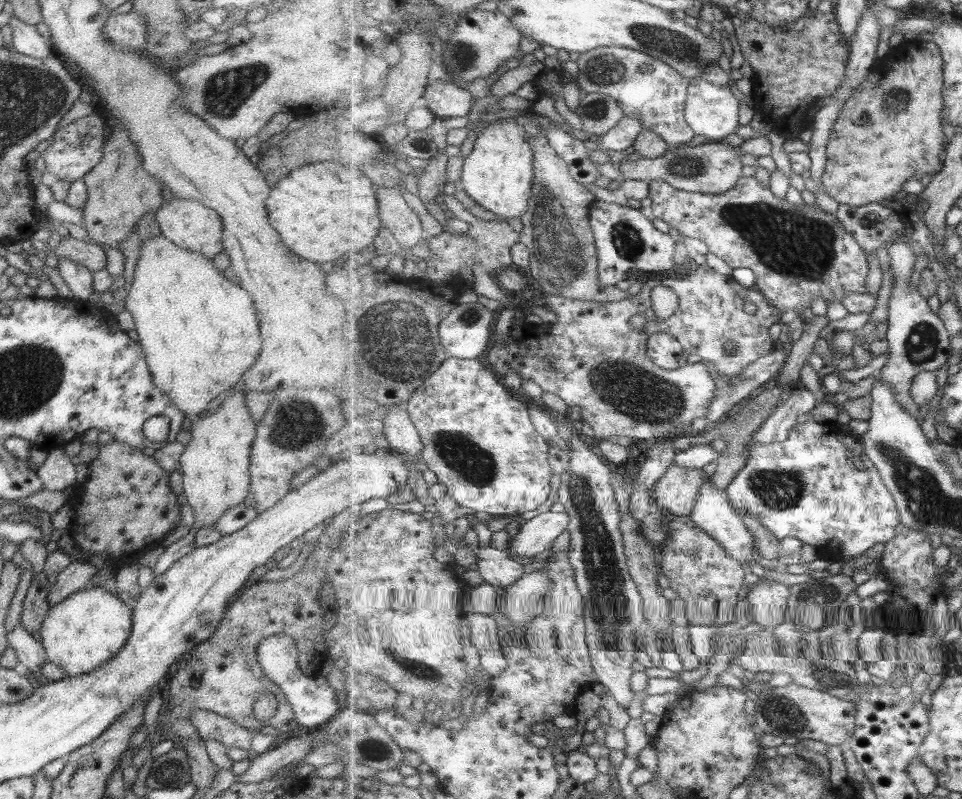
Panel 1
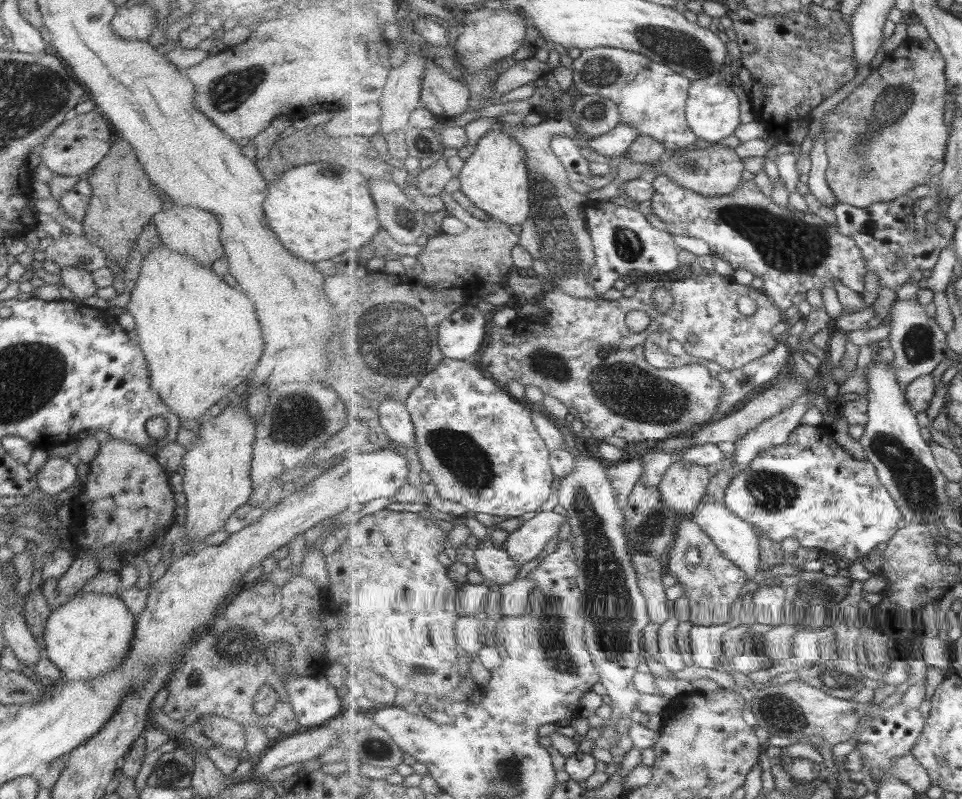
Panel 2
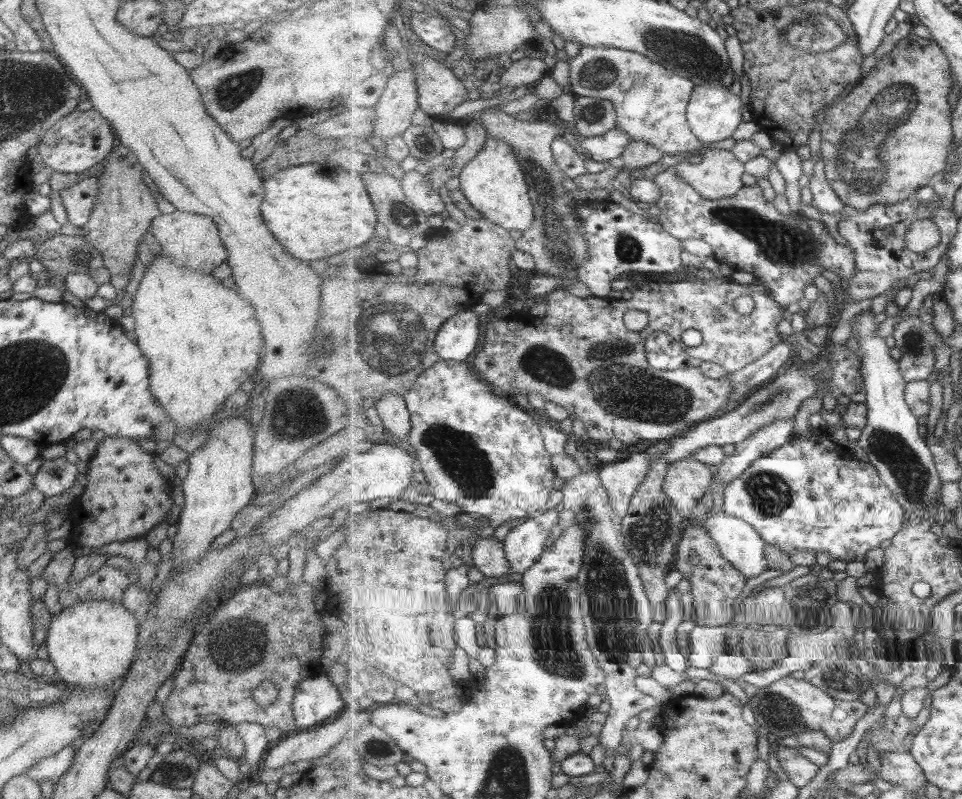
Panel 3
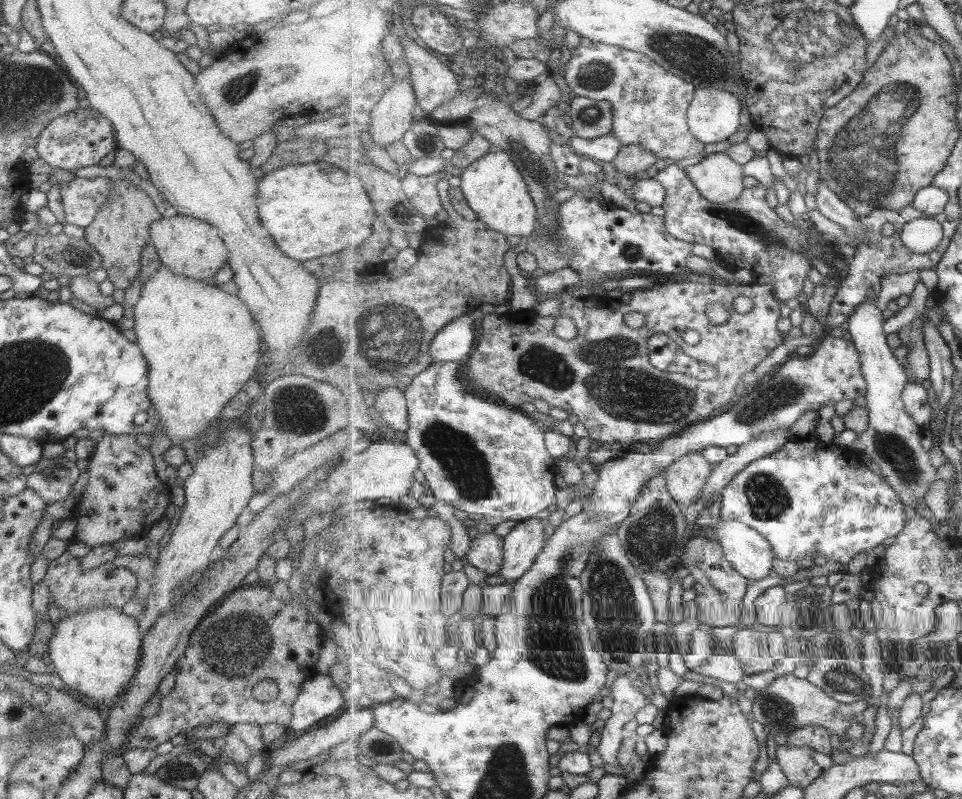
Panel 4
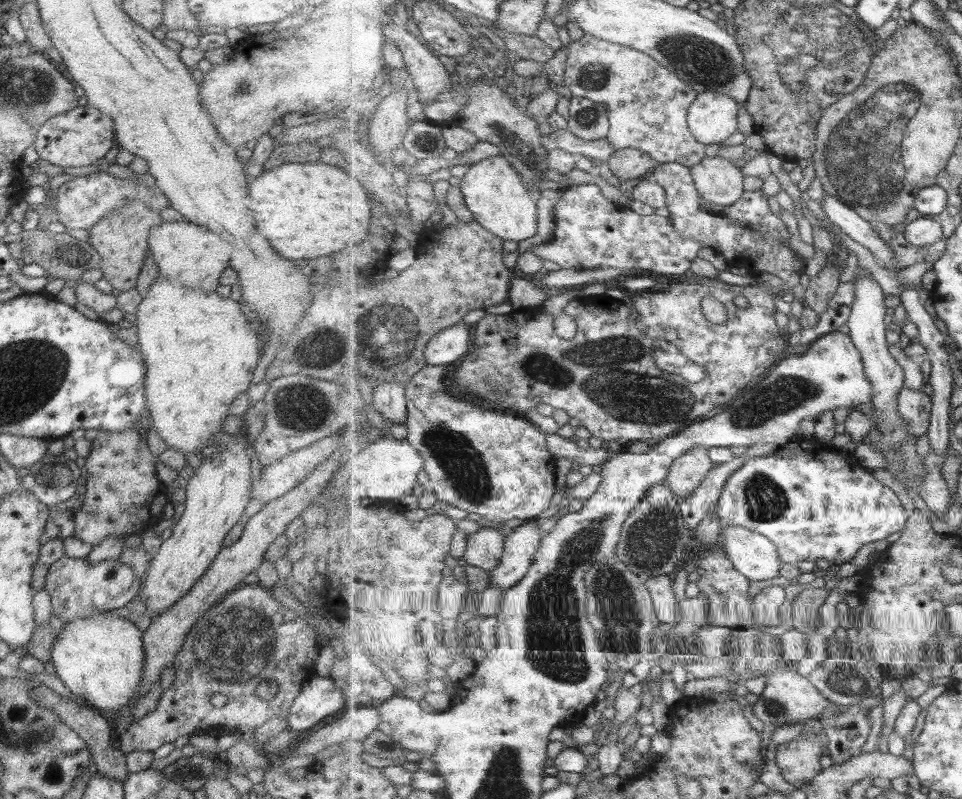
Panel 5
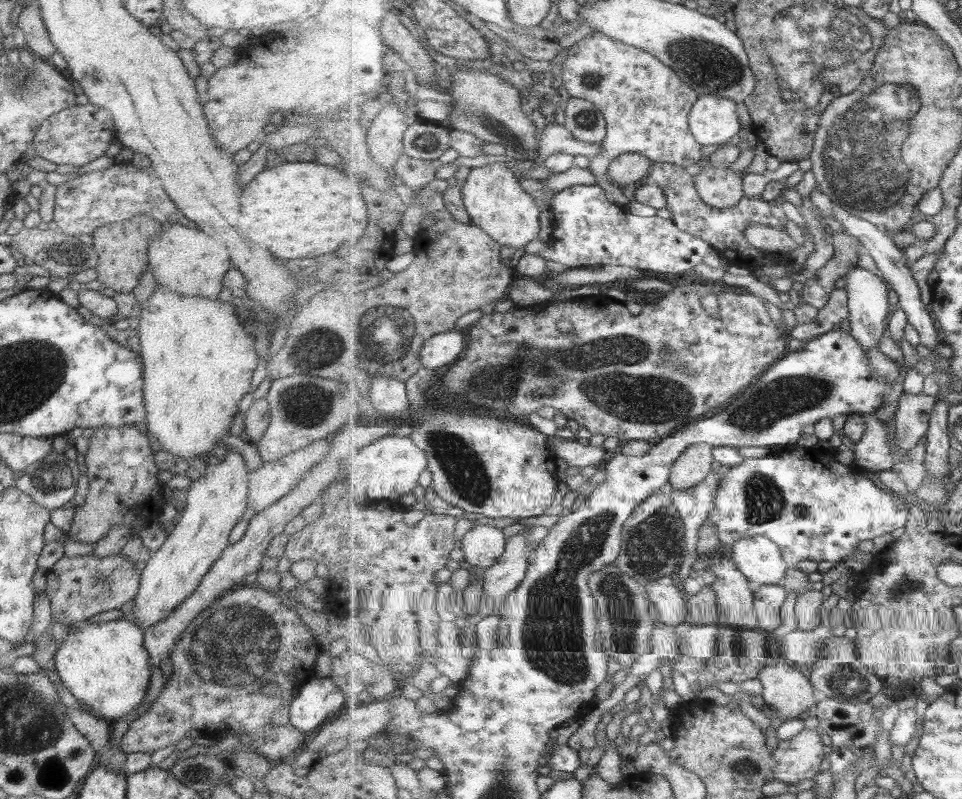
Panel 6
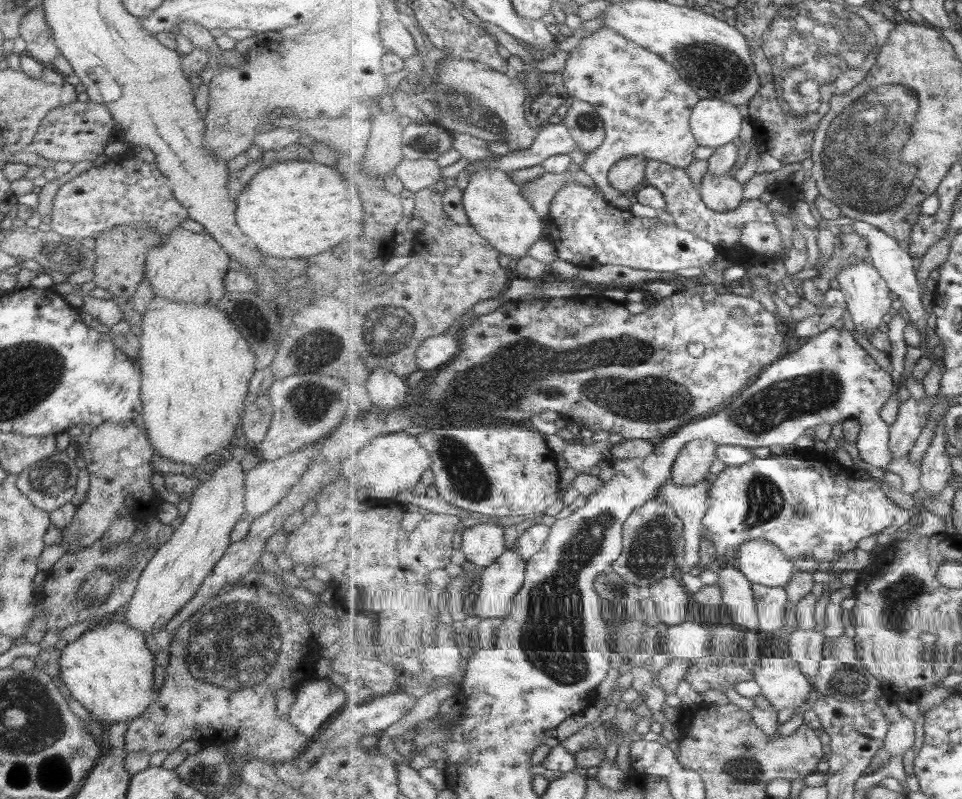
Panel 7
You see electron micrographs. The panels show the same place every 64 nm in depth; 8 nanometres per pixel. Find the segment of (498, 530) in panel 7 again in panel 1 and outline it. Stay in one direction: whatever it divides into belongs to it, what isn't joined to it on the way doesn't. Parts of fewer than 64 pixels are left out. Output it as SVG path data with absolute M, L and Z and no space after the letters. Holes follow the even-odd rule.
M490 546L479 547L477 553L479 572L485 582L507 589L526 574L523 564L509 556L507 550L498 550Z

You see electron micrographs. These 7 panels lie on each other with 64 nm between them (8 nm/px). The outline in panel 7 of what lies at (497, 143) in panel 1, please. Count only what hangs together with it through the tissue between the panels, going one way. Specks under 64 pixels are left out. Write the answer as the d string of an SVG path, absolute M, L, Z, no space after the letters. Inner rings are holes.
M495 168L475 172L464 190L464 206L470 225L490 240L501 253L517 260L527 255L529 248L541 239L544 228L542 218L525 197L522 185L515 184L509 173Z

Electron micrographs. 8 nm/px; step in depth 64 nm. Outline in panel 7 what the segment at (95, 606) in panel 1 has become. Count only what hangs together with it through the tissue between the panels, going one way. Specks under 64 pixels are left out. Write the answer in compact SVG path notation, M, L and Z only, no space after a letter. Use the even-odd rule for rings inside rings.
M121 618L111 624L85 630L60 651L59 676L91 718L99 722L129 722L155 700L154 655L147 649L143 634L129 628Z

